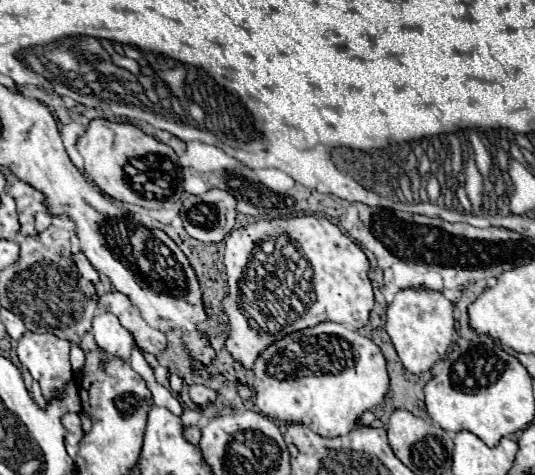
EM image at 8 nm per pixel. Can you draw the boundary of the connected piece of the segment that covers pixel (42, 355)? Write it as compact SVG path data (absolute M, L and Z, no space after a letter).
M26 332L16 346L20 364L28 368L32 378L40 384L48 402L58 398L72 380L72 364L68 358L70 348L72 342L56 338L56 334L34 332Z

